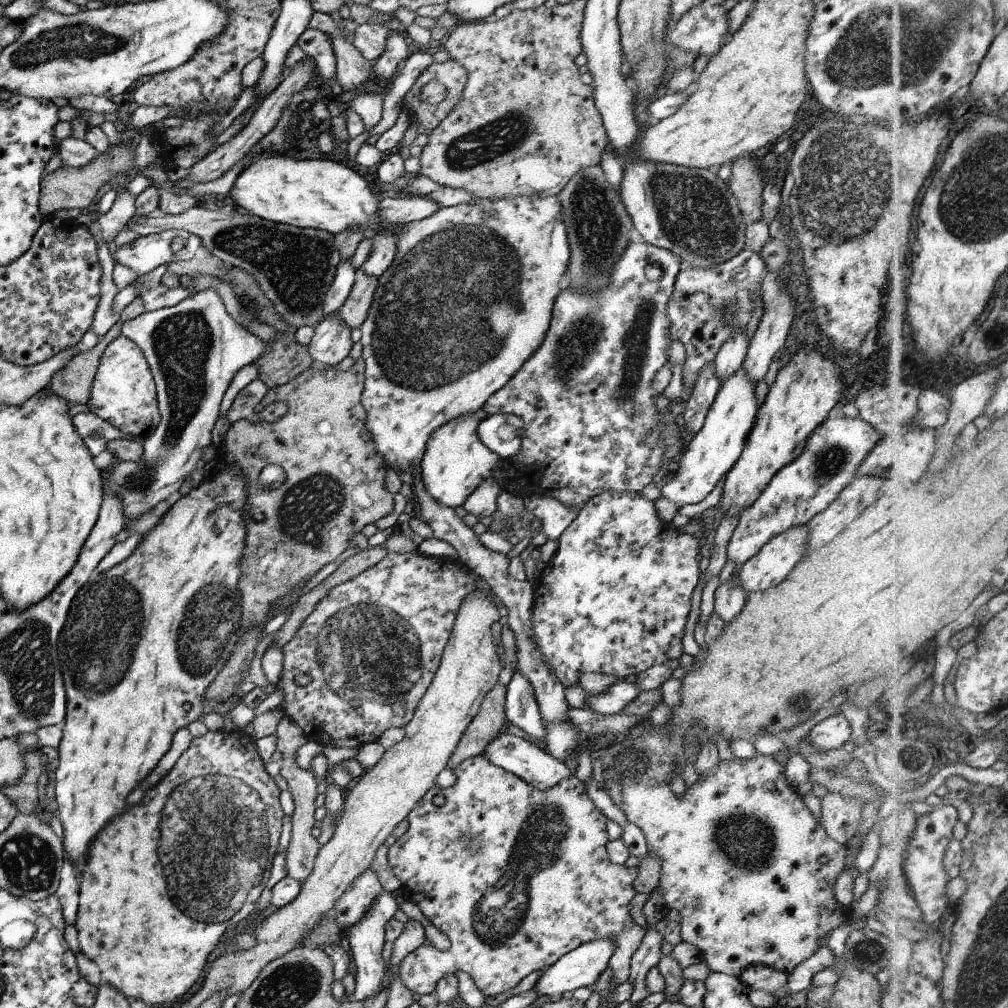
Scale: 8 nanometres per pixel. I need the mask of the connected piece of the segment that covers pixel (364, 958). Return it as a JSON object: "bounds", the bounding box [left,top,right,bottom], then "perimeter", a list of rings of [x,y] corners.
{"bounds":[342,891,398,1001],"perimeter":[[[389,891],[378,894],[371,903],[370,909],[358,920],[358,923],[348,926],[342,933],[347,937],[349,950],[351,950],[350,959],[353,959],[356,973],[354,976],[354,991],[349,997],[353,1001],[368,999],[370,996],[378,995],[379,991],[385,988],[379,988],[381,977],[383,976],[383,960],[381,959],[381,948],[383,946],[383,927],[387,921],[392,918],[394,912],[398,909],[395,904],[394,896]]]}

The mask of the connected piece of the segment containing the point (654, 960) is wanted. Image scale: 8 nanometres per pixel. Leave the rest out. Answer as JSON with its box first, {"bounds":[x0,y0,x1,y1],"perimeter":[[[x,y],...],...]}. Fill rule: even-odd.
{"bounds":[626,928,663,1006],"perimeter":[[[654,928],[646,929],[637,950],[634,950],[631,955],[629,974],[626,981],[631,984],[632,990],[628,1001],[633,1006],[637,1006],[643,998],[647,998],[650,994],[645,986],[646,972],[652,966],[656,966],[660,959],[662,939],[663,936]]]}

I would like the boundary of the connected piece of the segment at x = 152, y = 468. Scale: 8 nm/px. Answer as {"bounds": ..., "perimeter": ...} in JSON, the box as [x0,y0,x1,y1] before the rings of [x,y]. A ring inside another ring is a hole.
{"bounds":[100,287,268,524],"perimeter":[[[210,287],[198,291],[194,295],[189,295],[187,298],[181,300],[181,302],[175,304],[175,306],[145,310],[139,316],[133,317],[128,321],[123,321],[123,324],[120,326],[120,334],[131,340],[131,342],[134,342],[143,353],[144,359],[148,364],[151,376],[154,380],[158,411],[160,414],[160,421],[151,431],[151,434],[148,435],[147,438],[140,440],[142,448],[141,456],[136,461],[117,461],[114,465],[110,466],[110,469],[107,469],[100,474],[100,477],[102,478],[102,497],[103,491],[109,490],[120,500],[124,522],[127,524],[129,521],[134,521],[140,516],[147,514],[158,502],[167,500],[167,498],[169,498],[175,491],[179,490],[179,487],[183,486],[184,480],[191,474],[191,472],[193,472],[193,470],[195,470],[195,464],[197,464],[197,460],[201,458],[201,450],[203,450],[205,446],[211,444],[209,433],[211,432],[211,428],[213,428],[213,424],[215,424],[215,420],[219,417],[218,412],[220,411],[221,399],[224,396],[225,389],[229,386],[231,379],[234,377],[235,372],[242,366],[253,363],[254,360],[257,360],[261,355],[264,355],[268,351],[268,344],[263,340],[259,340],[256,336],[254,337],[252,333],[247,331],[247,329],[243,328],[238,323],[235,323],[233,318],[225,312],[221,299],[217,293],[215,293],[215,290]]]}

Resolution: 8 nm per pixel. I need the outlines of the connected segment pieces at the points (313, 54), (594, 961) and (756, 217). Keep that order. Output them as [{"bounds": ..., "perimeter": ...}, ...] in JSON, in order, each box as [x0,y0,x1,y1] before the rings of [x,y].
[{"bounds":[295,27,342,97],"perimeter":[[[307,27],[295,40],[295,44],[301,48],[307,58],[314,60],[318,76],[331,88],[333,97],[338,97],[342,90],[334,76],[336,60],[328,34]]]},{"bounds":[532,937,615,996],"perimeter":[[[609,937],[580,944],[543,970],[532,986],[533,990],[538,996],[559,996],[563,992],[573,992],[579,987],[593,987],[596,978],[608,967],[615,947],[614,940]]]},{"bounds":[725,156,763,225],"perimeter":[[[748,156],[735,160],[730,167],[729,181],[725,182],[731,194],[735,197],[737,209],[743,222],[748,225],[761,220],[761,190],[763,182],[757,168],[760,165],[759,156]]]}]

